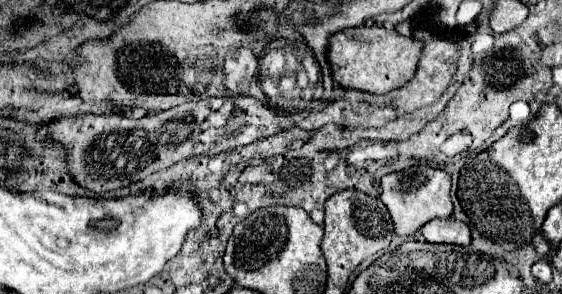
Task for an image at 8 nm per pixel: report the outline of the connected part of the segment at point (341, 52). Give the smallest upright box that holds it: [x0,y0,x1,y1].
[329,26,425,94]

